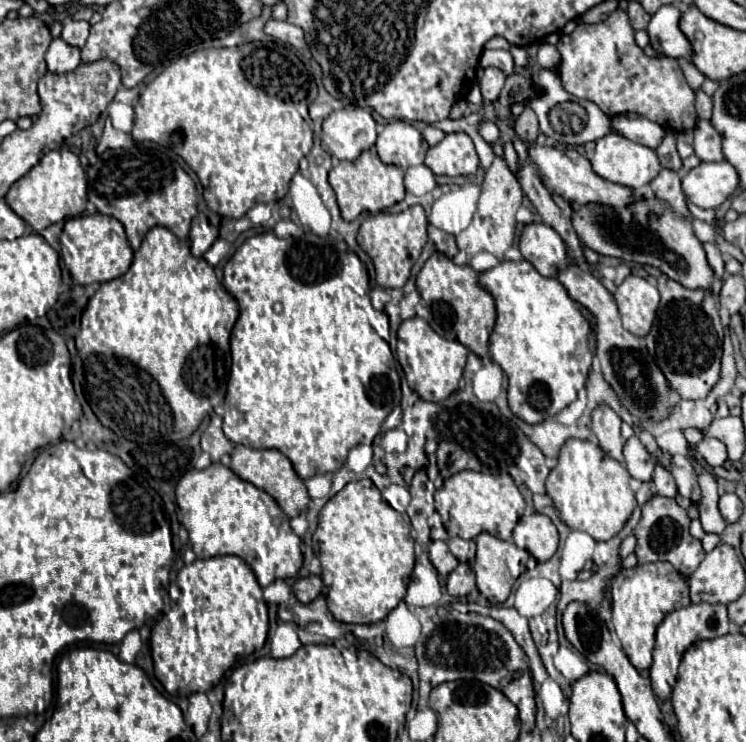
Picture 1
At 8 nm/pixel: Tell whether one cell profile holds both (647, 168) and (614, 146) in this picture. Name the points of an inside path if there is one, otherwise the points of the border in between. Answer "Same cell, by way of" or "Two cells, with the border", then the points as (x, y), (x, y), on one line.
Same cell, by way of (630, 158)

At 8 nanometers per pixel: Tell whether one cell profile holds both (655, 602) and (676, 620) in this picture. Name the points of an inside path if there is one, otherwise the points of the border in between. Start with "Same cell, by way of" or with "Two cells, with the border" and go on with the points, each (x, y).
Two cells, with the border (650, 670), (653, 662), (652, 654), (655, 648), (657, 627), (661, 624), (667, 613), (671, 613), (671, 611), (681, 607), (687, 607), (692, 602)

